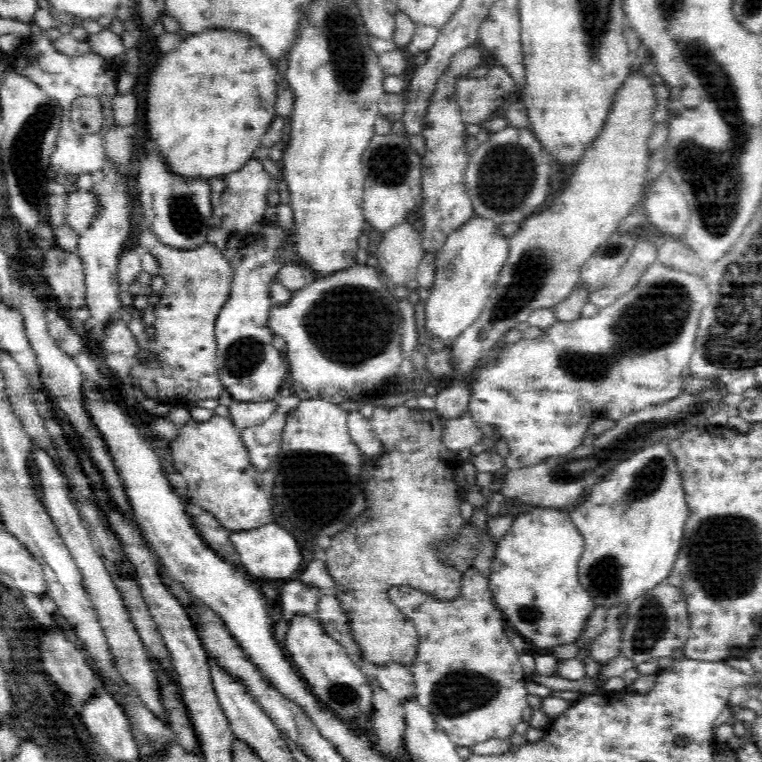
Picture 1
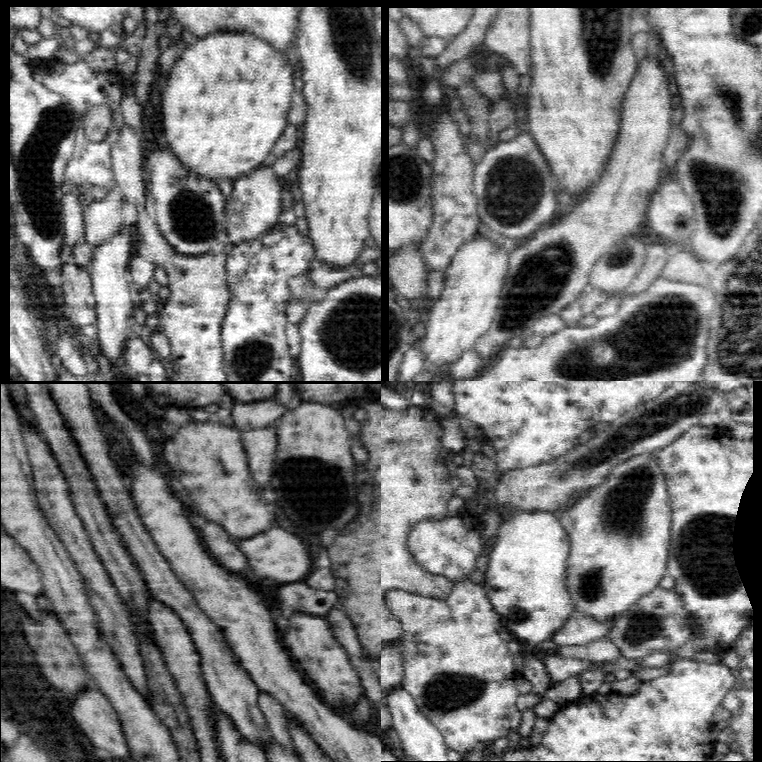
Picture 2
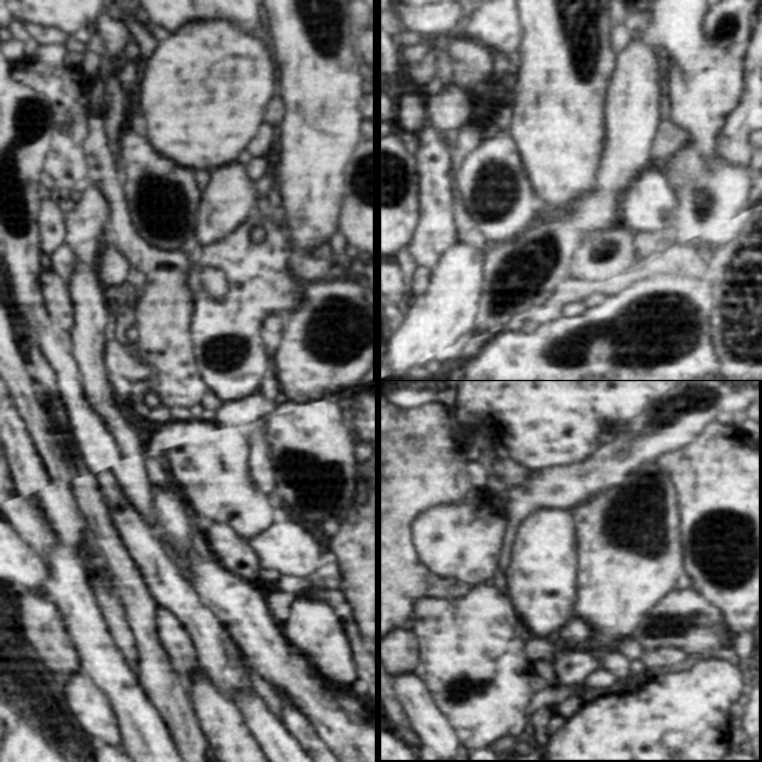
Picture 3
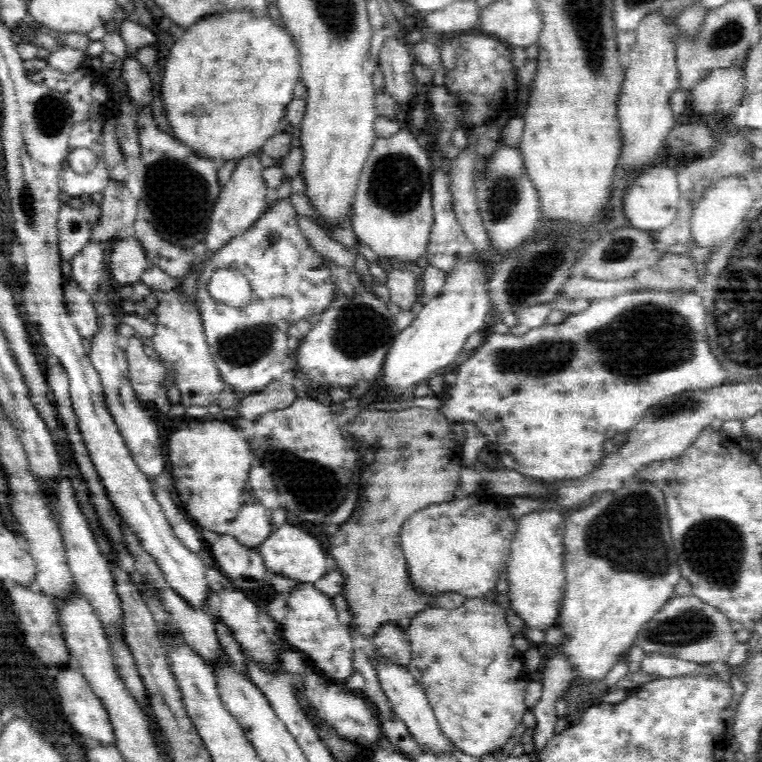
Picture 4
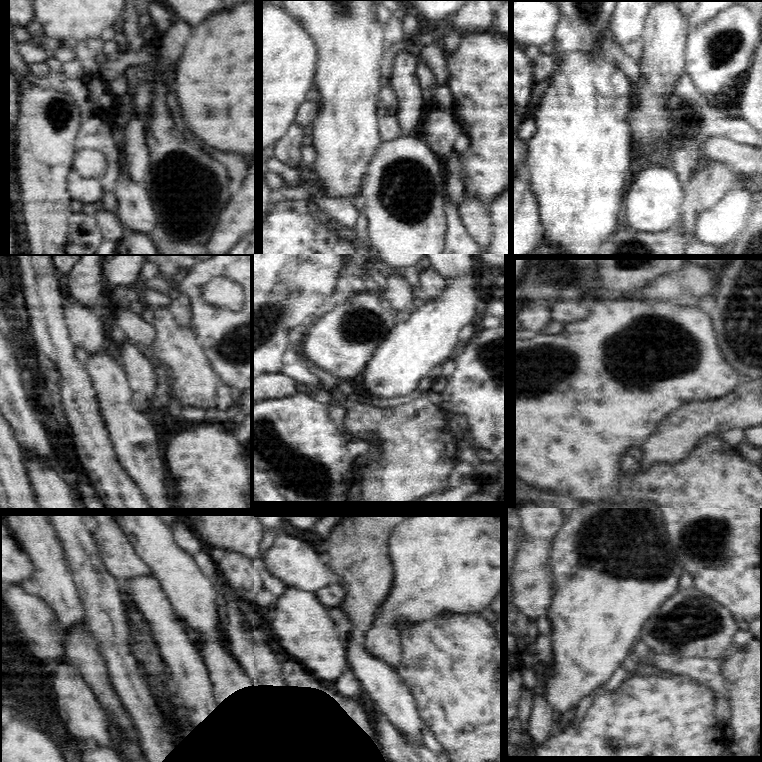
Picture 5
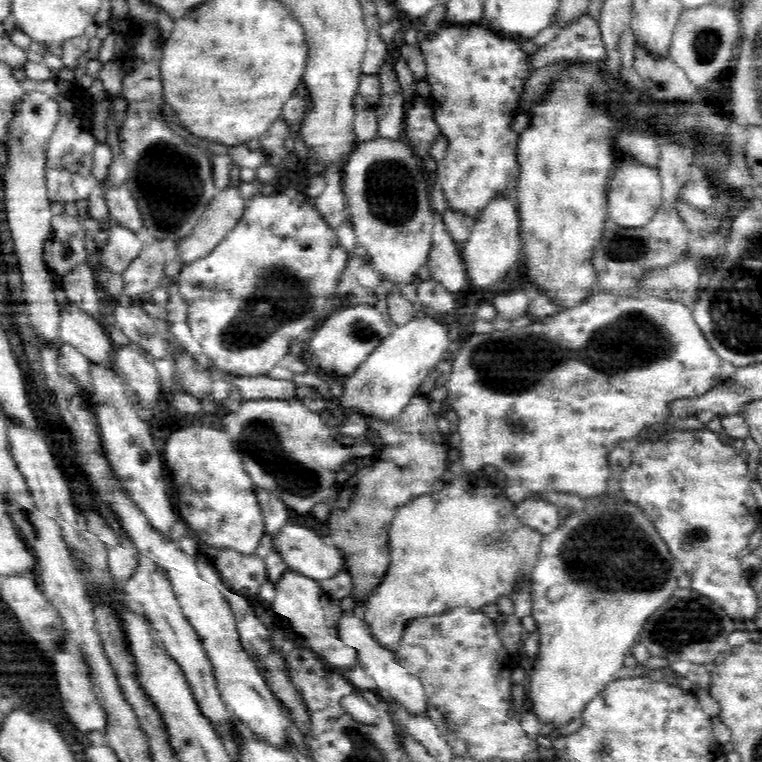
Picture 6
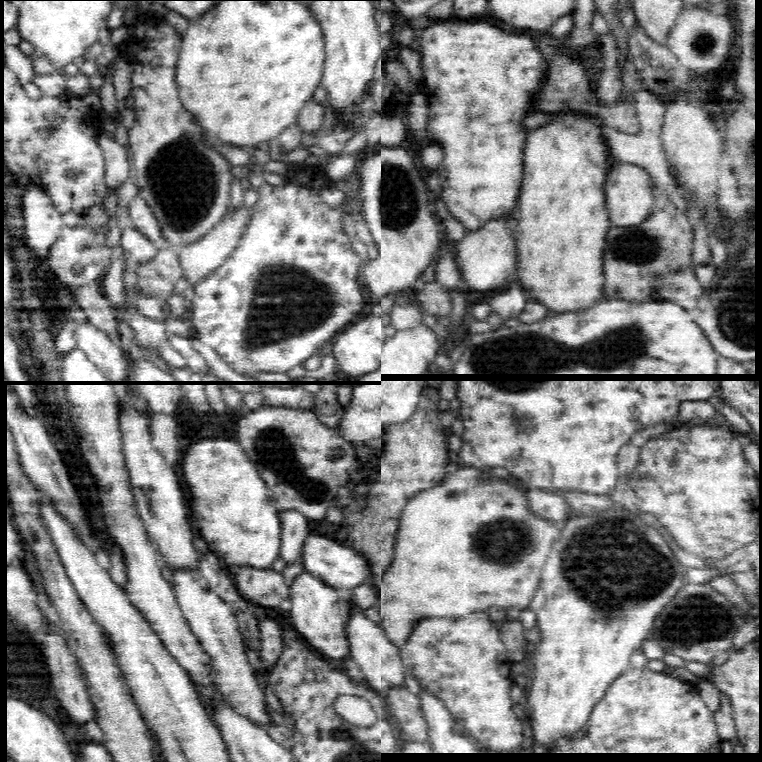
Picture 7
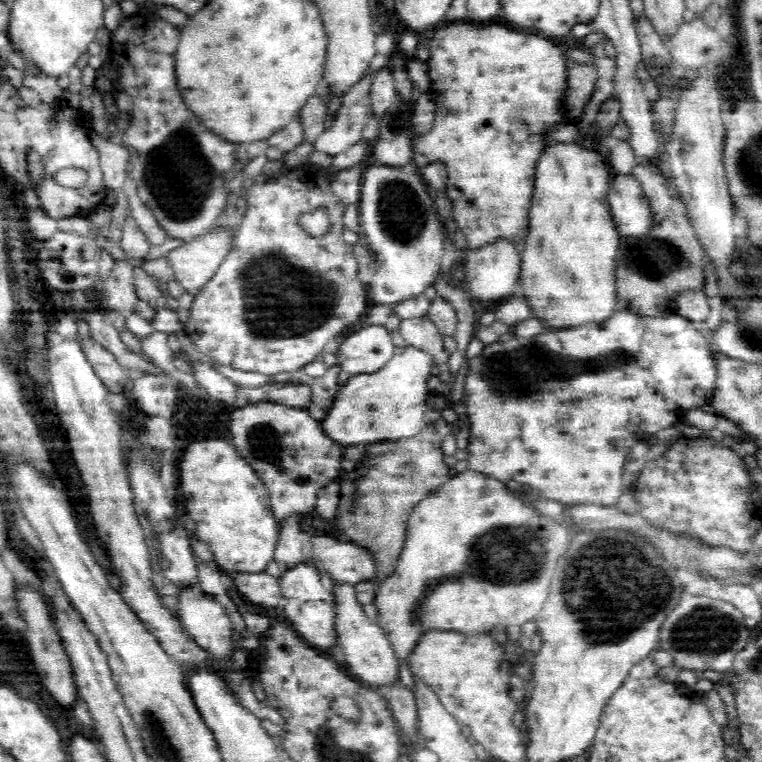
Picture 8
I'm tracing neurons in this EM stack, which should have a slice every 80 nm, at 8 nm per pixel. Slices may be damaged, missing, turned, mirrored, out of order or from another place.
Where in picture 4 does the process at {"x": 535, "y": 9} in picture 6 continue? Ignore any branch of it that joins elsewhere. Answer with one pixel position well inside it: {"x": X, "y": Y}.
{"x": 514, "y": 19}

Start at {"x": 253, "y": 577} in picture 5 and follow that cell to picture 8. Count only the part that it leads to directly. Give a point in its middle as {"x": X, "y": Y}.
{"x": 258, "y": 588}

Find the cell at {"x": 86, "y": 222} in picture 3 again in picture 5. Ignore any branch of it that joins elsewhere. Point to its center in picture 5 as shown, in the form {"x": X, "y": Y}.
{"x": 135, "y": 209}

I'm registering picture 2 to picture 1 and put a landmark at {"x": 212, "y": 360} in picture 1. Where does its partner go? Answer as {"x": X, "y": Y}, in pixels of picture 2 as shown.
{"x": 222, "y": 366}

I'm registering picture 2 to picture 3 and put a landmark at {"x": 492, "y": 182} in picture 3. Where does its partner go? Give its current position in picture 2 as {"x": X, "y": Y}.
{"x": 510, "y": 188}

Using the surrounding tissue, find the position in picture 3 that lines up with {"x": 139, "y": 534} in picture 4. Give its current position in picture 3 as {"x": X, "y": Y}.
{"x": 141, "y": 530}

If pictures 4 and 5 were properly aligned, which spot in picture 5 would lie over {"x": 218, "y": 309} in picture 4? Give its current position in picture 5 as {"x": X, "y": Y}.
{"x": 213, "y": 311}

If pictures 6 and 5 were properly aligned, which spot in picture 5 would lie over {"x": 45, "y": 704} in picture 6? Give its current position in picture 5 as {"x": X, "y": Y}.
{"x": 38, "y": 706}

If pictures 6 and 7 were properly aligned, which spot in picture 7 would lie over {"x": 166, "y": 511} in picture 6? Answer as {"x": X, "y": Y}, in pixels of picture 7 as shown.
{"x": 182, "y": 520}

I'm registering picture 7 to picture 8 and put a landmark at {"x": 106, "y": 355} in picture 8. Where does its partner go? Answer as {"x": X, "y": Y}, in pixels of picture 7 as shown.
{"x": 110, "y": 355}

